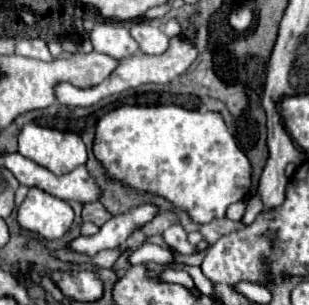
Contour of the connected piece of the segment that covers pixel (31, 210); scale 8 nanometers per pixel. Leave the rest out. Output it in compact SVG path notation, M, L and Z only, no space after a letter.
M29 188L27 198L17 210L21 230L35 232L47 242L61 238L73 224L73 210L65 200L59 200L39 188Z

